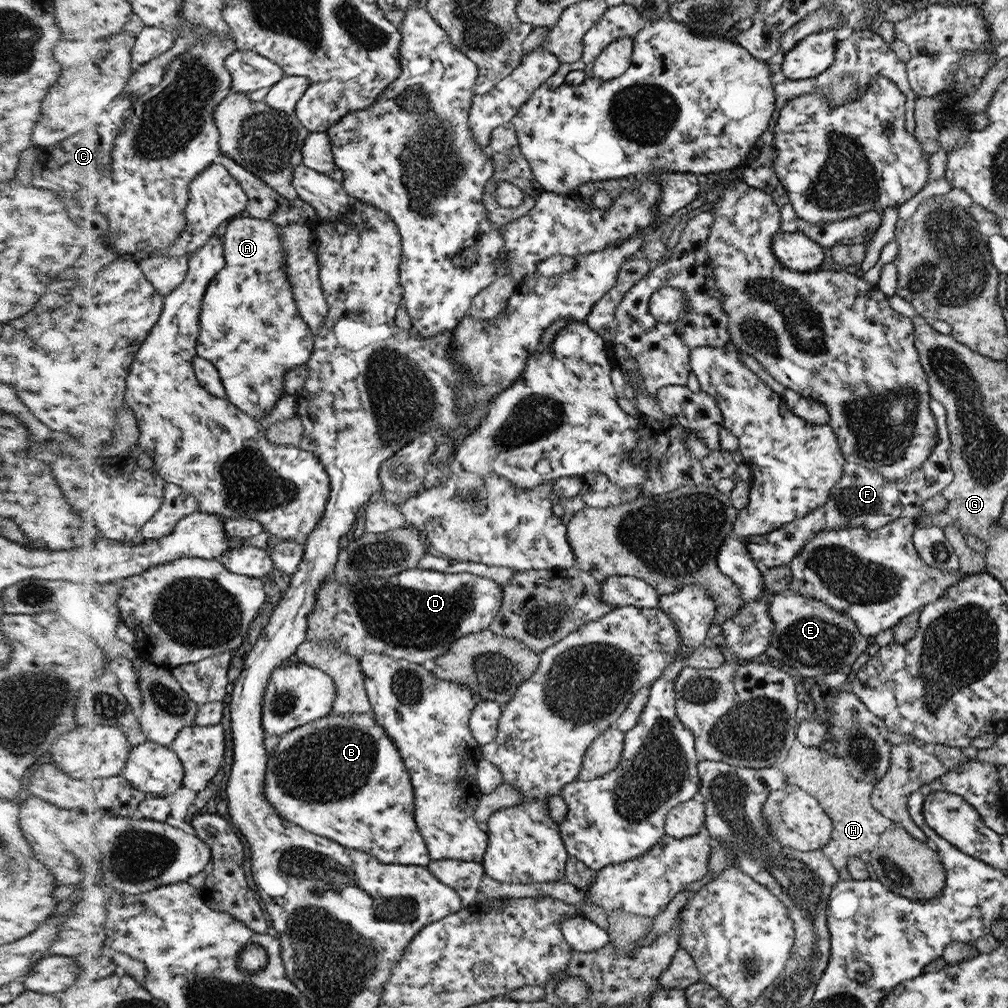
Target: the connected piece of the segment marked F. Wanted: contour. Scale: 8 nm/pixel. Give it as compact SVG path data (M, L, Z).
M935 398L931 400L931 412L934 414L938 425L939 443L935 450L928 455L922 467L911 472L911 476L896 483L888 482L881 474L876 474L870 469L859 464L846 462L843 467L843 478L831 490L827 503L809 512L802 519L793 520L786 526L768 534L752 536L745 539L744 543L751 557L758 562L761 569L779 567L790 564L799 550L816 534L824 530L838 528L858 528L863 526L871 530L883 527L885 524L904 517L917 517L922 512L922 505L934 495L946 490L953 481L954 471L950 466L949 450L951 440L947 429L946 409Z

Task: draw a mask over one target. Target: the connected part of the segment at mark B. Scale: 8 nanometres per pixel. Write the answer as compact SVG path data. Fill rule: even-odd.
M334 713L334 716L327 716L317 722L312 722L283 735L275 745L272 745L270 756L270 766L267 772L267 797L268 800L272 801L273 805L276 805L276 808L279 808L280 814L283 817L287 817L289 821L299 824L302 828L307 828L310 832L315 832L320 836L331 838L345 847L355 848L356 850L370 853L384 864L402 864L426 867L427 864L432 861L423 836L420 834L416 821L414 820L414 789L410 782L408 771L404 766L399 746L396 746L396 742L392 741L391 736L388 735L388 732L383 725L380 725L378 721L376 721L374 714L340 715Z

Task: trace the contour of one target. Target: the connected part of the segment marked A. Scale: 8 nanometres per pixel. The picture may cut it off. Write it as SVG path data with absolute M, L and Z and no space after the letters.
M239 217L234 219L223 230L225 239L225 255L228 260L228 266L220 272L219 276L215 278L210 288L207 290L203 306L202 316L202 331L199 340L199 355L206 360L211 360L221 372L228 391L228 400L236 407L247 412L250 416L264 420L267 414L276 408L276 404L280 404L282 397L288 394L287 386L287 372L296 367L303 367L310 362L315 351L315 336L316 334L310 328L310 325L303 319L299 311L299 304L296 300L296 293L294 292L293 282L290 280L288 274L288 260L286 260L287 248L283 243L284 239L281 235L281 225L271 222L270 220L262 220L256 217Z

